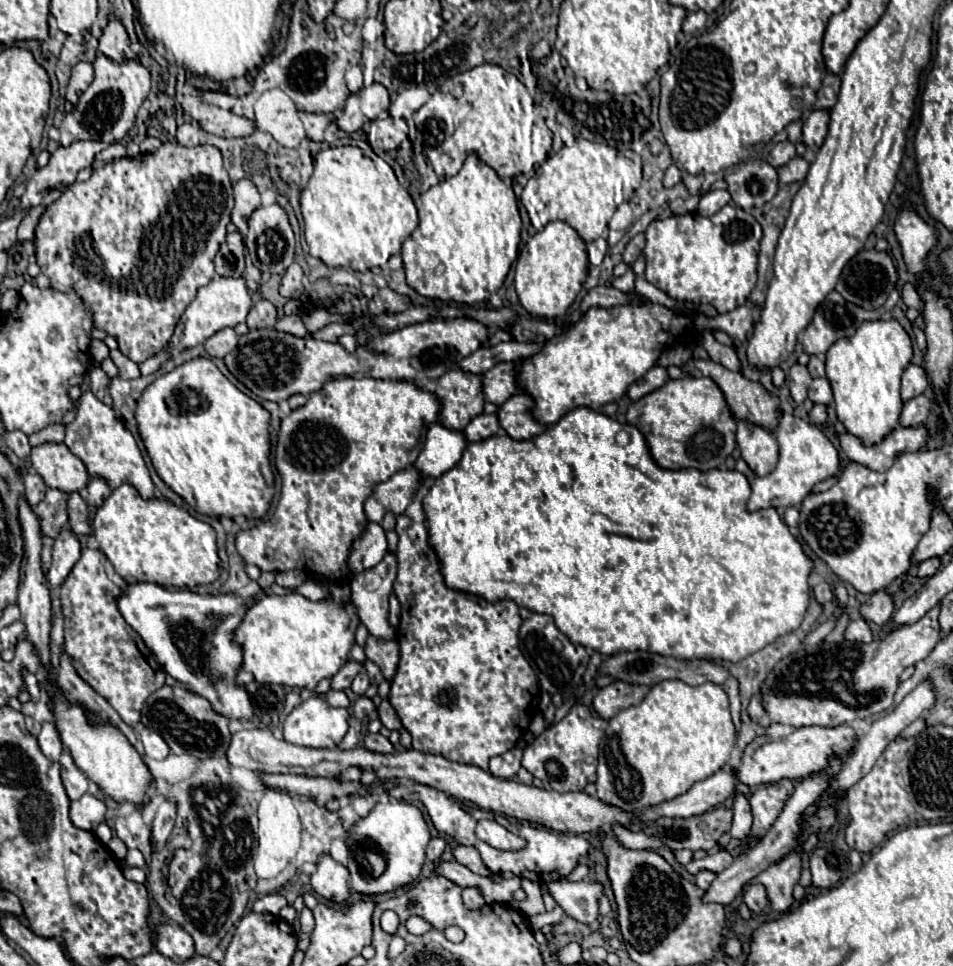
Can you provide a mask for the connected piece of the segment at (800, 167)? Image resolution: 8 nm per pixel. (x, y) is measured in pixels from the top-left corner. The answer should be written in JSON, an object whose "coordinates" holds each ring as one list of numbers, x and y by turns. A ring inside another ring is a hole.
{"coordinates":[[794,156,792,158,792,164,786,164,782,168,778,168,778,180,780,184,790,184,790,182,796,182,796,180,804,180,806,174,808,174,808,162,802,158,802,156]]}

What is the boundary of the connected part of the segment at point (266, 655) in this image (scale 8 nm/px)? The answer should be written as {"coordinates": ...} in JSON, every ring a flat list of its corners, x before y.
{"coordinates":[[336,582,330,588,330,596,320,602,312,602,302,594,266,596,246,612,234,640,244,652,242,670,252,672,256,682,314,690,320,680,332,678,350,660,358,626,360,618,352,602,350,584]]}

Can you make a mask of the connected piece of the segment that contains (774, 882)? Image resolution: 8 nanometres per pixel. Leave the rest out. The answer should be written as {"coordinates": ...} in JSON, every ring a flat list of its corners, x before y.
{"coordinates":[[798,846,788,856,780,858,760,874,760,882,766,886,770,906,774,912,784,914,792,908,794,904,792,890,800,880,800,870,802,870,802,862,800,862,800,846]]}

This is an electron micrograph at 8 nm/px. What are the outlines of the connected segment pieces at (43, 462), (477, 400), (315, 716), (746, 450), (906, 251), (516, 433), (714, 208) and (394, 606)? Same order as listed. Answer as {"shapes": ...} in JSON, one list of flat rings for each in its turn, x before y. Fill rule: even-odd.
{"shapes":[[[44,442,40,446,34,446,30,462,50,488,70,494,86,488,88,484,88,472,84,462,76,458,62,442]],[[450,370,438,380,434,392,442,402,440,422,446,428,464,430,464,426,468,426,468,422,484,410,484,394,480,394,480,374]],[[312,696,286,718,284,740,306,748,336,748,348,732,348,718,346,708,332,708,324,698]],[[738,422,736,442,742,452,742,460,756,476,766,476,776,468,778,462,778,442,776,438,760,426]],[[912,210,900,212,894,230,910,272,916,276,922,276,924,260,930,248,936,244,936,230]],[[518,394,506,400,500,410,500,426,514,438,514,440,530,440,544,432,544,424,532,418,532,398,528,394]],[[712,190,708,194,704,194,700,198,698,204,698,214,700,216,714,216,722,206,726,206,730,202,730,194,728,190]],[[391,594,389,597,389,622,392,626,398,626,398,622,400,622,400,614,402,608,400,607,400,603,396,600,397,597,394,594]]]}

